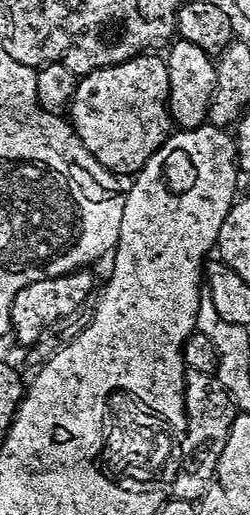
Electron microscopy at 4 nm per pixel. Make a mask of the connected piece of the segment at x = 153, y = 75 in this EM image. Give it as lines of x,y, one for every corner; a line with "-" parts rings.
145,52
117,66
85,74
76,83
70,107
72,126
94,160
117,176
139,174
170,130
168,63
156,57
160,56

